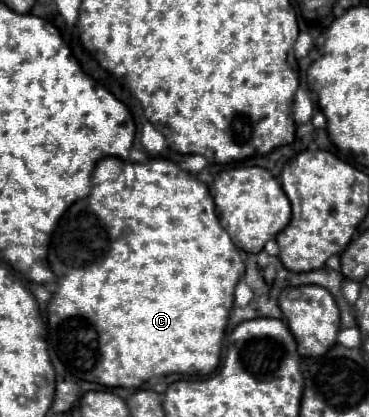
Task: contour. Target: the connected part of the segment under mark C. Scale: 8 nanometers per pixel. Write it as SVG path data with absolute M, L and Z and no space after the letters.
M101 158L91 176L91 194L75 202L59 220L53 240L49 246L49 266L57 276L57 292L49 300L49 340L55 346L65 368L81 380L101 382L103 386L139 388L151 376L165 374L187 374L187 376L209 376L219 366L221 340L227 326L229 310L233 308L235 284L245 274L245 264L239 256L239 248L231 242L229 234L223 230L215 202L209 188L195 176L183 172L175 162L165 158L149 158L145 164L129 162L121 158Z

